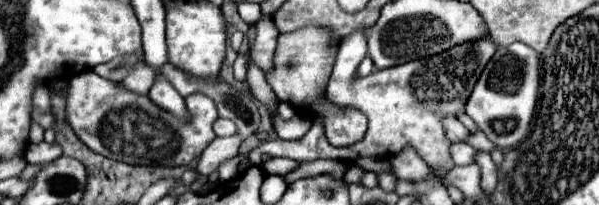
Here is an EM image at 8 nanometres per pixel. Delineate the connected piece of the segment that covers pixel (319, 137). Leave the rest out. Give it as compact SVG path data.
M358 29L351 37L347 37L339 45L337 61L327 83L327 99L331 103L351 105L367 113L369 129L365 137L359 143L353 143L349 147L333 147L323 133L323 123L319 121L319 117L315 117L313 127L307 131L307 135L295 141L285 141L285 139L265 141L259 147L261 153L271 157L289 157L297 161L317 161L317 159L355 161L359 157L397 155L405 147L413 147L419 153L419 157L431 167L433 175L437 171L453 169L455 163L451 161L449 155L451 141L445 137L445 129L441 121L447 115L457 117L457 113L465 109L465 103L481 71L485 69L485 65L495 53L495 45L491 37L485 37L483 41L471 45L455 47L435 57L417 59L405 65L375 71L367 77L357 77L357 67L366 57L366 48L367 42L363 30Z

